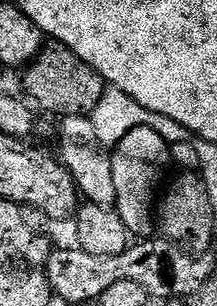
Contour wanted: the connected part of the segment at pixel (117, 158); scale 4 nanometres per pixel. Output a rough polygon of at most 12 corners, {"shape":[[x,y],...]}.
{"shape":[[134,128],[110,153],[114,209],[151,238],[155,195],[172,167],[157,130]]}

